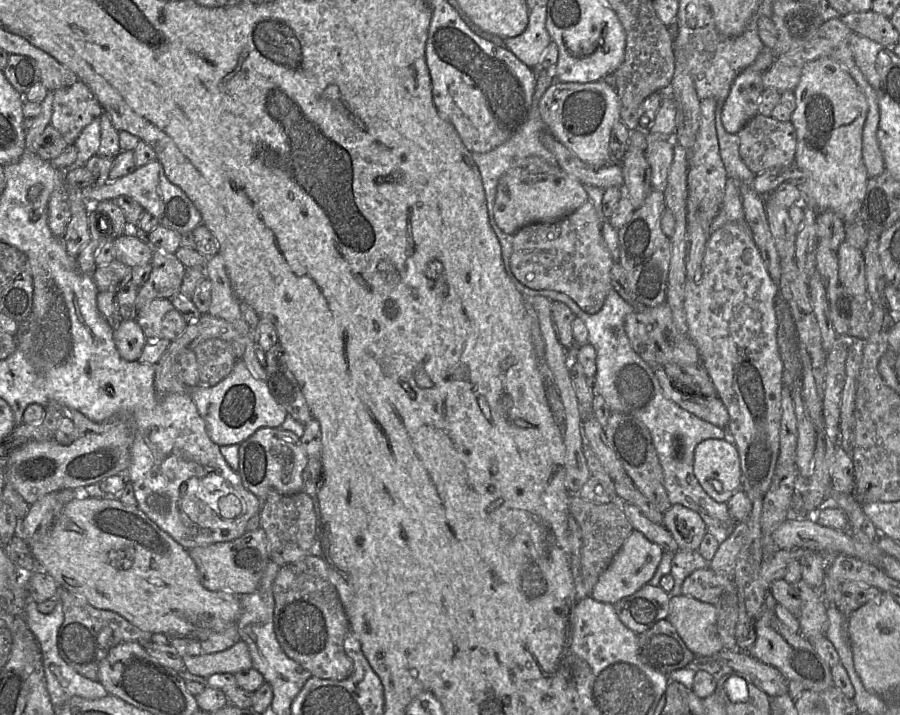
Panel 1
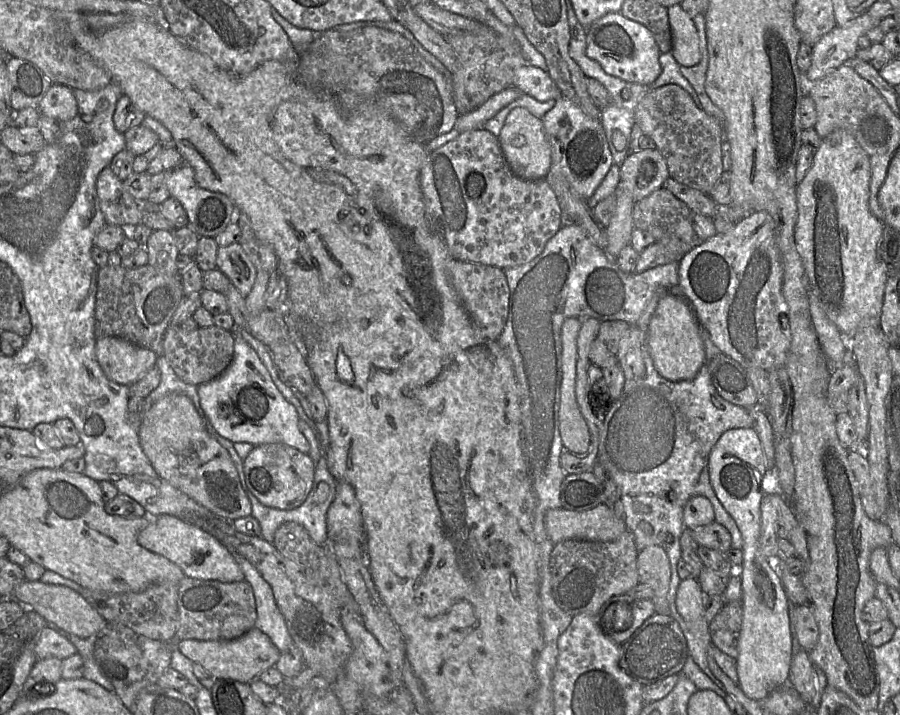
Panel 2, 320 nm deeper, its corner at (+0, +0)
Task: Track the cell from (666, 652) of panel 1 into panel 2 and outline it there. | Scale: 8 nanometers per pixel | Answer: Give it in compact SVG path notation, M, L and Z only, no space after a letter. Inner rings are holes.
M654 614L646 619L621 646L620 667L643 686L682 673L689 656L687 640L671 615Z

